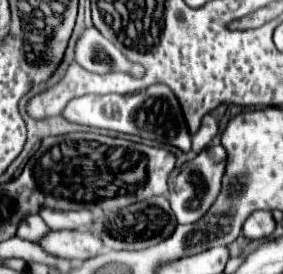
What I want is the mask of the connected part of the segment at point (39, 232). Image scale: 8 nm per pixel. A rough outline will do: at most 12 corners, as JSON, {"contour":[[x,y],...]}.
{"contour":[[29,215],[17,237],[41,241],[51,229],[39,215]]}

